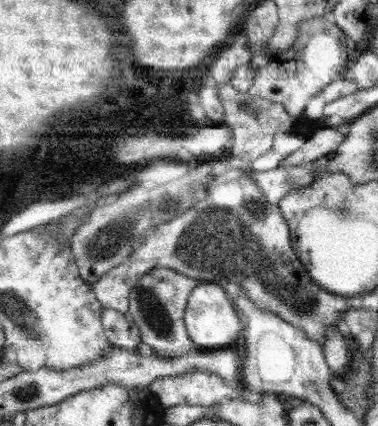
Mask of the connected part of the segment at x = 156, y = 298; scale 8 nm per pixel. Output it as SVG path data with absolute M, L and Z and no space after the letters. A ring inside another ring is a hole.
M154 267L137 279L129 292L129 314L140 328L140 340L152 348L160 357L176 358L188 352L198 351L197 346L184 324L184 312L192 289L198 284L196 279L184 276L172 268Z

